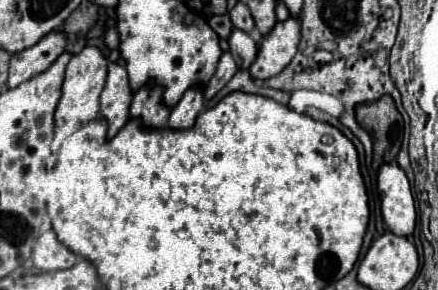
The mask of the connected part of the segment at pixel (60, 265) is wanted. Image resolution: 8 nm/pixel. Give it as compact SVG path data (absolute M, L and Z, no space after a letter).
M52 229L44 231L32 247L32 263L40 271L52 273L52 271L60 271L60 269L70 269L76 265L76 261L78 261L78 257L56 239Z

